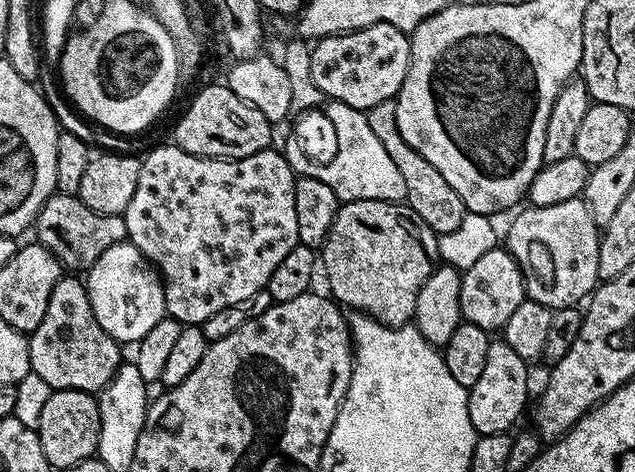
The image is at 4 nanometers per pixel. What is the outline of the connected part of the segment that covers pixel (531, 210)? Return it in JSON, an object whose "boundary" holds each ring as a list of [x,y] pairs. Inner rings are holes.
{"boundary":[[[585,197],[551,206],[527,205],[525,209],[517,211],[510,231],[504,234],[504,246],[526,275],[529,301],[544,304],[553,311],[578,306],[582,297],[593,295],[600,282],[600,227],[594,222]]]}

